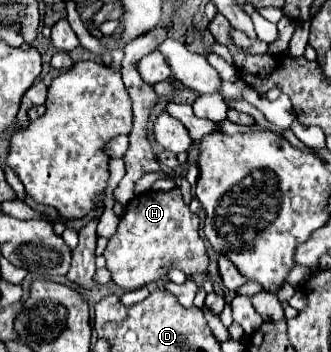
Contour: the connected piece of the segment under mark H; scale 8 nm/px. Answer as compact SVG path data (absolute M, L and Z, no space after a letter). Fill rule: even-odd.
M179 188L169 192L151 190L133 198L133 202L127 204L115 236L109 238L105 260L113 282L123 290L135 290L153 280L161 280L171 268L179 268L187 276L195 276L203 274L209 266L205 242L199 236L199 216L183 202Z

